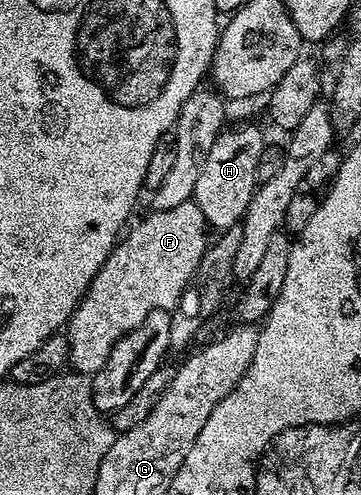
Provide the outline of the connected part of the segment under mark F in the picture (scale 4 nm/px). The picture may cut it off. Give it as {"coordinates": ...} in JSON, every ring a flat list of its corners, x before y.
{"coordinates":[[195,201,178,204,178,208,152,210,132,231,130,230,117,241,106,264,102,264,102,268,98,268,94,280,90,280,82,300,76,305,76,311,68,317,66,327,68,366,75,373,89,376,97,374,102,368,102,364,106,364,114,344,118,344,118,340,122,336,126,336,138,324,142,324,142,320,146,320,146,316,150,316,150,312,155,310,171,312,175,309,185,288,190,284,199,261,202,260,204,250,210,245,208,221,202,216]]}

